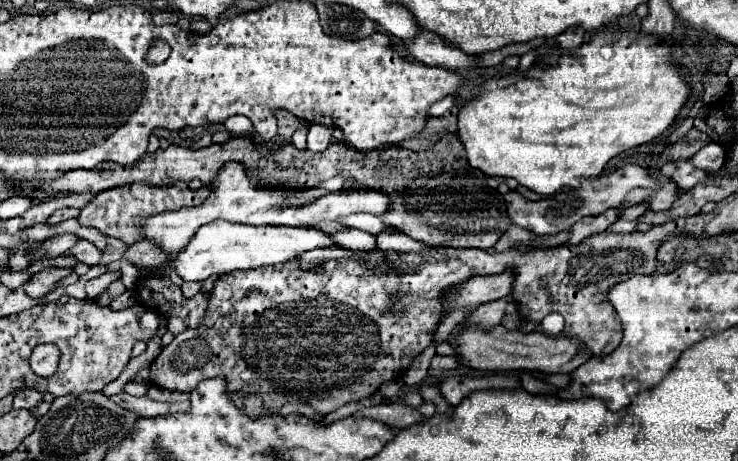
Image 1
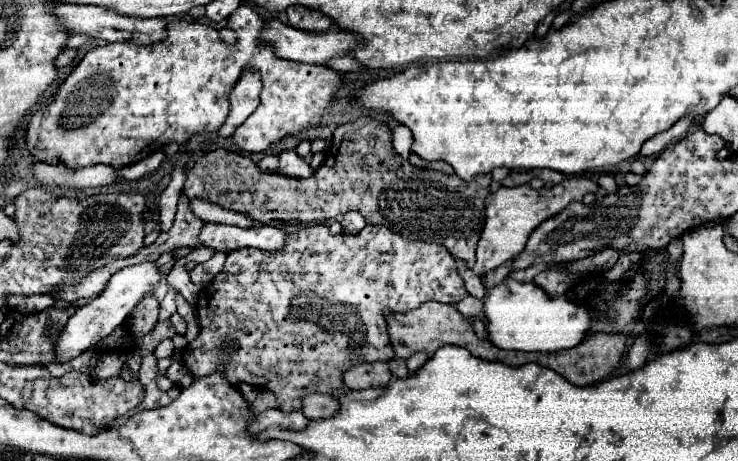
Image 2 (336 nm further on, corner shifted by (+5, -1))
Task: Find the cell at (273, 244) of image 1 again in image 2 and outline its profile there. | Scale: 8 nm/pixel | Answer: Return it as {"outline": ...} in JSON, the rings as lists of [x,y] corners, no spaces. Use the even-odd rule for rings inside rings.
{"outline":[[[174,259],[164,265],[164,267],[156,267],[154,261],[148,263],[140,263],[134,267],[126,267],[122,271],[118,271],[106,285],[106,289],[94,297],[90,303],[82,305],[76,309],[76,313],[66,321],[62,333],[58,335],[56,343],[54,343],[54,351],[56,351],[56,363],[68,363],[74,357],[78,357],[80,353],[84,353],[86,349],[94,347],[98,341],[102,341],[104,337],[108,337],[116,327],[120,327],[126,317],[132,313],[132,309],[136,307],[136,303],[144,297],[144,293],[148,293],[150,289],[156,289],[160,279],[166,277],[168,269],[172,269]]]}

